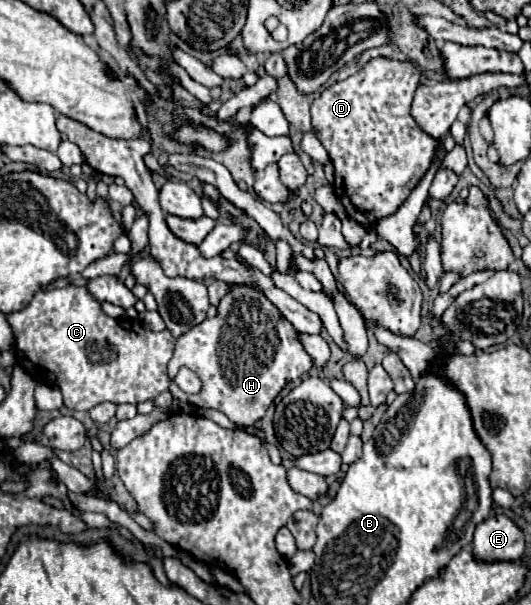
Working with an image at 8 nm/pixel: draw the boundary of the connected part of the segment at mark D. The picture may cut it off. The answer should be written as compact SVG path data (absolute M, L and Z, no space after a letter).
M378 56L362 66L356 74L338 80L326 88L312 104L312 126L318 132L322 146L328 150L334 164L334 192L344 206L348 218L364 226L374 226L378 220L392 216L410 196L414 186L426 174L434 156L434 138L422 132L410 116L414 90L420 84L420 72L406 60L388 60Z

